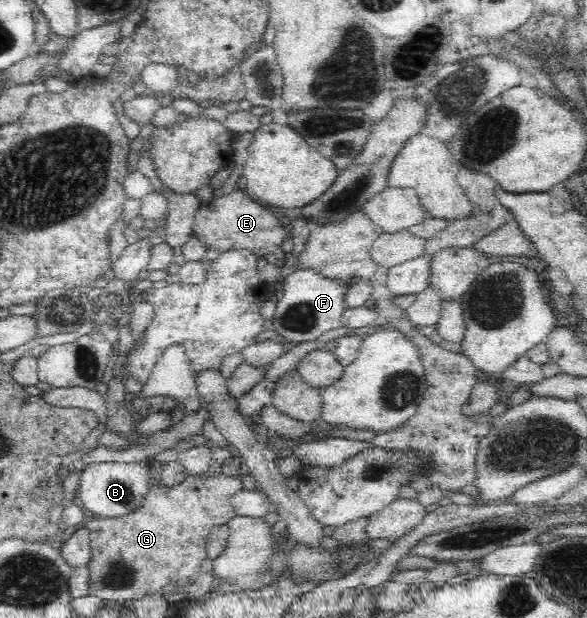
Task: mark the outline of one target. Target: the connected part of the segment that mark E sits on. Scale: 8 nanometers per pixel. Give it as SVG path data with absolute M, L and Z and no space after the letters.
M241 185L227 195L212 198L208 203L201 204L195 212L193 236L197 237L208 249L227 252L233 249L247 249L257 258L266 254L280 254L281 245L285 240L285 227L271 211L261 207Z

